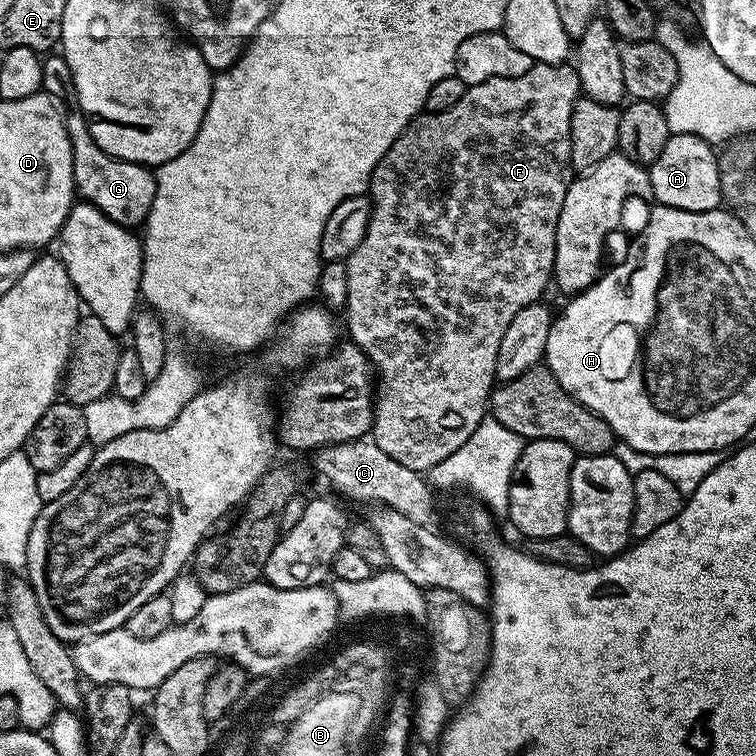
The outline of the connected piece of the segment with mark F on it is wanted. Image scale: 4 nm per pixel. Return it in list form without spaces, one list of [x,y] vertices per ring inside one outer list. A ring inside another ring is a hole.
[[[568,62],[562,64],[533,63],[532,68],[526,70],[526,74],[521,76],[490,78],[486,82],[467,85],[462,98],[458,98],[458,102],[454,102],[454,106],[450,106],[450,110],[442,110],[441,112],[425,111],[417,116],[415,120],[411,120],[406,126],[406,130],[402,130],[402,134],[398,134],[394,146],[390,146],[390,150],[386,150],[382,162],[378,162],[378,166],[372,171],[372,181],[368,183],[367,191],[367,195],[372,201],[372,213],[366,226],[366,234],[362,238],[362,242],[358,242],[358,250],[354,250],[354,254],[350,254],[344,264],[344,269],[346,270],[346,302],[342,312],[343,315],[348,315],[348,332],[352,335],[349,336],[351,343],[357,344],[363,350],[374,369],[376,379],[374,384],[374,403],[376,409],[372,419],[370,438],[376,443],[378,450],[383,450],[385,454],[390,454],[390,458],[394,458],[394,462],[402,462],[402,466],[410,466],[410,470],[426,474],[431,468],[438,466],[438,462],[442,462],[445,458],[450,458],[450,454],[454,454],[454,450],[458,450],[458,446],[462,446],[462,442],[466,442],[466,438],[470,438],[470,434],[474,434],[474,430],[478,430],[478,426],[485,423],[486,413],[490,408],[492,389],[497,383],[496,359],[498,358],[498,346],[502,346],[502,334],[506,334],[506,326],[510,326],[510,322],[514,318],[514,314],[518,314],[518,310],[537,303],[543,297],[540,295],[547,290],[548,284],[550,288],[550,281],[553,279],[554,254],[556,253],[558,218],[562,214],[562,202],[566,202],[568,185],[574,179],[574,169],[570,158],[570,114],[574,110],[574,102],[580,99],[581,95],[580,79],[575,67]]]

